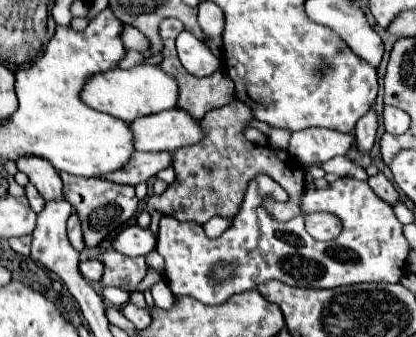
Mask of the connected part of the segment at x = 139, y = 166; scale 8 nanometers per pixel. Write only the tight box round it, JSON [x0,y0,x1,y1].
[107,151,173,187]

